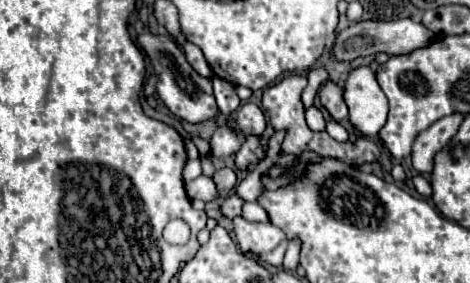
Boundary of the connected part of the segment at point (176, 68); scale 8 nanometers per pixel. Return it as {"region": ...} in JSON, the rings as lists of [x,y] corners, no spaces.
{"region":[[[145,33],[145,35],[139,35],[139,45],[147,53],[155,73],[159,75],[157,95],[175,117],[185,119],[187,123],[205,123],[209,119],[215,119],[215,115],[219,113],[219,107],[213,97],[213,79],[201,77],[191,69],[191,65],[185,59],[185,53],[179,49],[175,39],[171,39],[169,35],[161,37],[161,35]]]}

